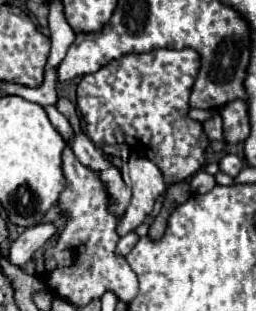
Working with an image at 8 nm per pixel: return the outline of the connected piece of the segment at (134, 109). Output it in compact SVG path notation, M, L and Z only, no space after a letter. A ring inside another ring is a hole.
M156 48L140 54L132 54L132 52L124 54L118 60L104 64L98 72L82 76L76 90L76 102L78 102L78 112L84 118L84 130L88 138L96 146L128 144L134 152L138 152L140 156L146 156L160 168L164 182L168 186L188 180L202 168L204 150L208 146L208 136L202 124L188 116L190 112L188 100L190 100L190 92L198 76L198 70L200 70L200 54L196 50Z

